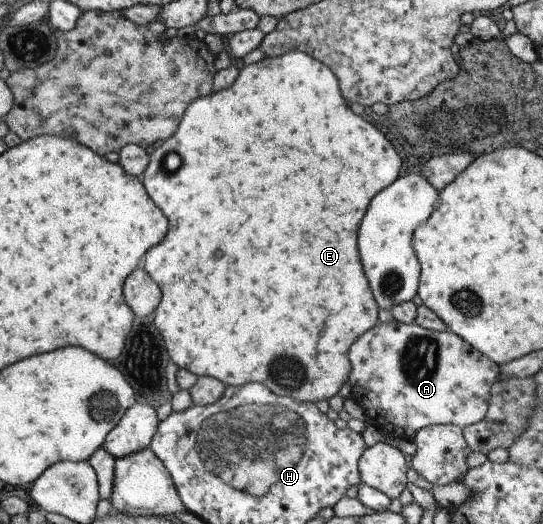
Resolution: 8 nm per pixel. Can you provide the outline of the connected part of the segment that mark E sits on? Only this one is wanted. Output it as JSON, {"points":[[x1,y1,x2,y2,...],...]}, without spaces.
{"points":[[289,51,278,57,265,57,259,62,243,65,229,90,223,89,192,100,173,136,151,152,140,175,146,193,169,222,165,238,145,252,141,267,153,278,161,293,151,319,164,340,171,362,196,377,219,379,225,386,261,382,274,395,291,397,296,401,327,401,337,393,348,379,350,362,347,349,351,342,378,322,379,308,368,280,363,276,357,254,357,226,369,200,399,176,399,168,401,158,387,138,367,119,361,120,349,109,349,104,341,96,337,77,322,62,301,51]]}

